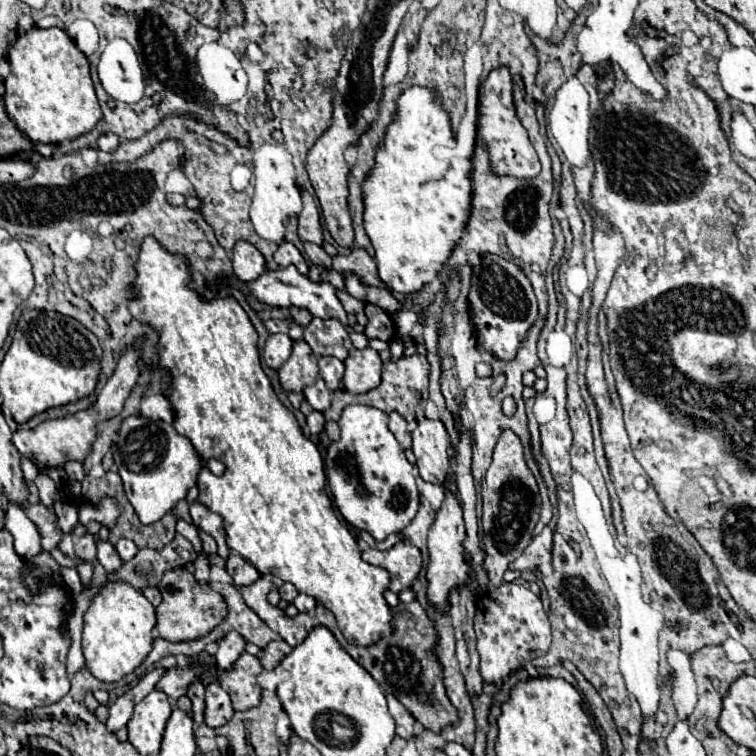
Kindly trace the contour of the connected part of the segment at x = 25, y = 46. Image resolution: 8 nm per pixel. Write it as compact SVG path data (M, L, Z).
M30 29L8 51L10 75L4 79L4 105L12 123L32 143L60 143L94 129L102 111L90 79L86 55L74 45L64 29Z

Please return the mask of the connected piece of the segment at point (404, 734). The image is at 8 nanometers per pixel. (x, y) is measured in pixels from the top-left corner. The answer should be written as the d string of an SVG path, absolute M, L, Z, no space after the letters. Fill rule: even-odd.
M388 699L388 711L396 721L396 735L402 739L412 739L414 737L414 717L398 703L398 699Z

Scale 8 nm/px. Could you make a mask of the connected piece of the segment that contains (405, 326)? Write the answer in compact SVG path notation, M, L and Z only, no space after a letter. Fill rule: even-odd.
M402 309L393 317L396 323L397 333L399 335L410 335L414 337L414 340L418 343L419 353L426 355L426 346L423 339L423 329L418 322L418 315L409 309Z

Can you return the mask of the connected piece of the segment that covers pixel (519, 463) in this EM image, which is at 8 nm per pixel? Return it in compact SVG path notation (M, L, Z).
M504 429L492 455L492 463L486 471L486 477L482 481L482 499L484 499L484 509L482 509L482 531L484 531L484 569L488 571L490 577L490 589L498 587L504 581L504 573L508 565L528 547L532 541L532 531L538 523L540 517L540 493L536 479L526 465L524 453L522 453L522 441L520 437Z

